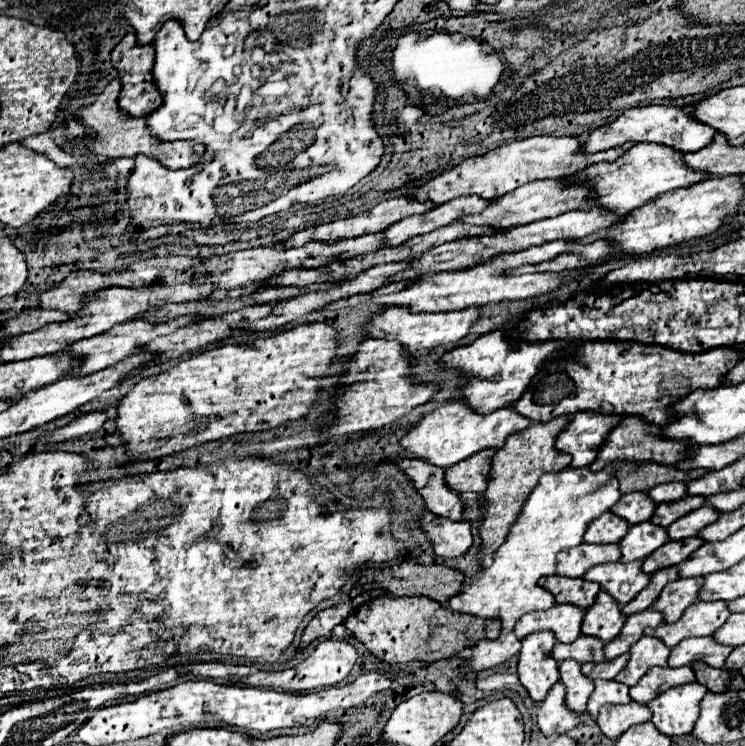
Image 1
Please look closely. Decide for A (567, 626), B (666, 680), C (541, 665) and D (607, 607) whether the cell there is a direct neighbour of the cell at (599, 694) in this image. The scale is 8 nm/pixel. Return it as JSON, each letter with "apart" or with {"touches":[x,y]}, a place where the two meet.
{"A":"apart","B":{"touches":[629,694]},"C":"apart","D":"apart"}

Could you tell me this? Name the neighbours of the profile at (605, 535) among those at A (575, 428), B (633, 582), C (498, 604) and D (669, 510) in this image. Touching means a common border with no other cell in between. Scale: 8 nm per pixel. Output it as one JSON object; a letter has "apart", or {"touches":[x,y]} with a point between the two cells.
{"A":"apart","B":"apart","C":{"touches":[591,521]},"D":"apart"}

